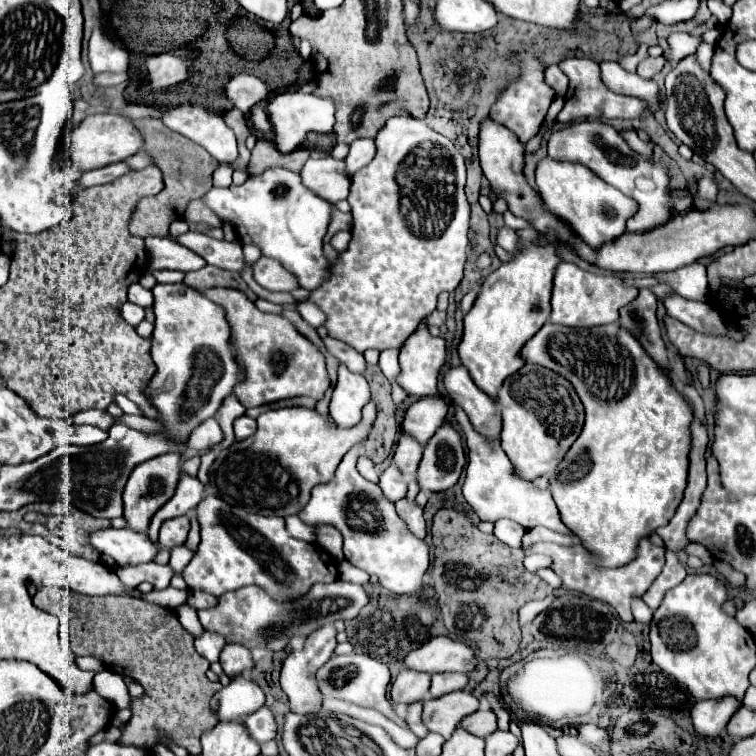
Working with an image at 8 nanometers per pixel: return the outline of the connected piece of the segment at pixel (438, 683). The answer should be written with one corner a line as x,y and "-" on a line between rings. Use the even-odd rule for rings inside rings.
436,673
436,675
432,675
430,695
432,697
442,697
446,693
464,689
466,683
468,683
468,677
464,673

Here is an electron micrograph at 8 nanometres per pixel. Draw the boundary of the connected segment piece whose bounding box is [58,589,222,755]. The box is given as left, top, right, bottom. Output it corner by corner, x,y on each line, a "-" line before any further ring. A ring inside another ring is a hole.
64,589
64,607
58,615
60,621
59,637
70,637
74,655
92,655
104,663
114,673
128,675
144,687
144,697
132,699
132,717
122,727
120,743
134,743
140,747
154,747
160,733
166,733
174,739
176,745
188,749
190,755
200,755
200,737
204,731
210,731
216,725
216,713
210,709
210,699
216,691
220,691
220,683
212,683
206,677
210,663
196,653
192,635
180,625
176,613
172,609
152,605
134,597
90,597
72,593
71,607
68,610
68,597

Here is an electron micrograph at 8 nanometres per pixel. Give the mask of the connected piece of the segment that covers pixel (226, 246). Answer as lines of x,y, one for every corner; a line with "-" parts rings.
188,231
180,237
176,237
174,241
180,241
180,245
198,253
208,265
228,269
228,271
236,271
236,273
240,273
244,267
240,243
216,241
216,239
212,239
204,233
198,233
198,231

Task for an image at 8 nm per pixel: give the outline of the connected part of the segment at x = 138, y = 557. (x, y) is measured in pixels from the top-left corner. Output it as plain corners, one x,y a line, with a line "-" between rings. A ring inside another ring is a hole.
98,529
90,533
90,545
92,549
102,557
108,555
116,563
148,563
156,557
158,547
150,543
146,533
134,533
124,529

